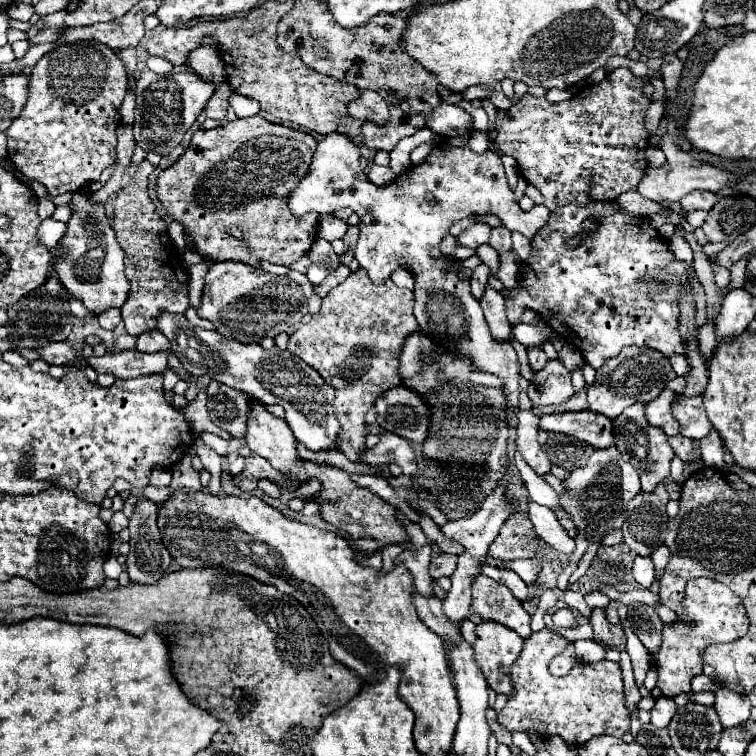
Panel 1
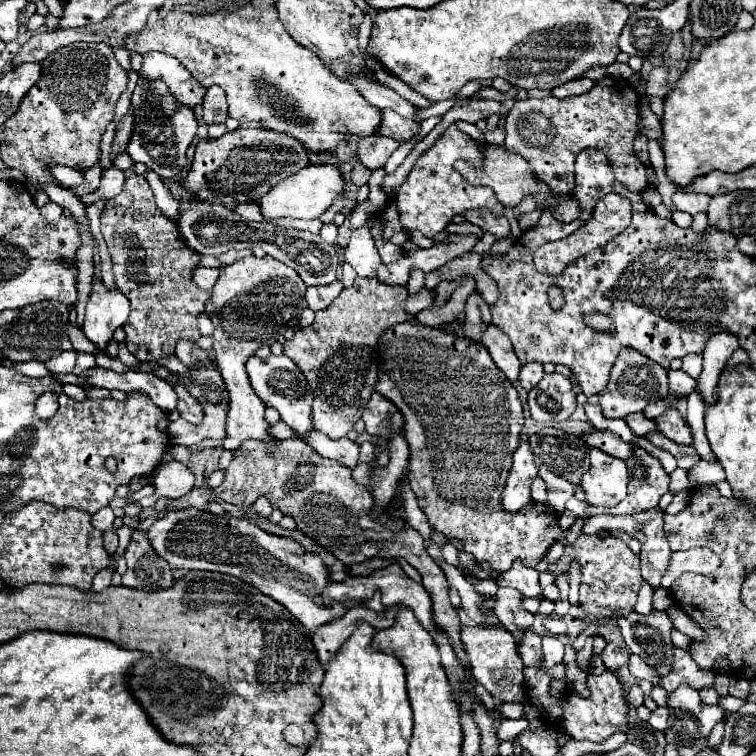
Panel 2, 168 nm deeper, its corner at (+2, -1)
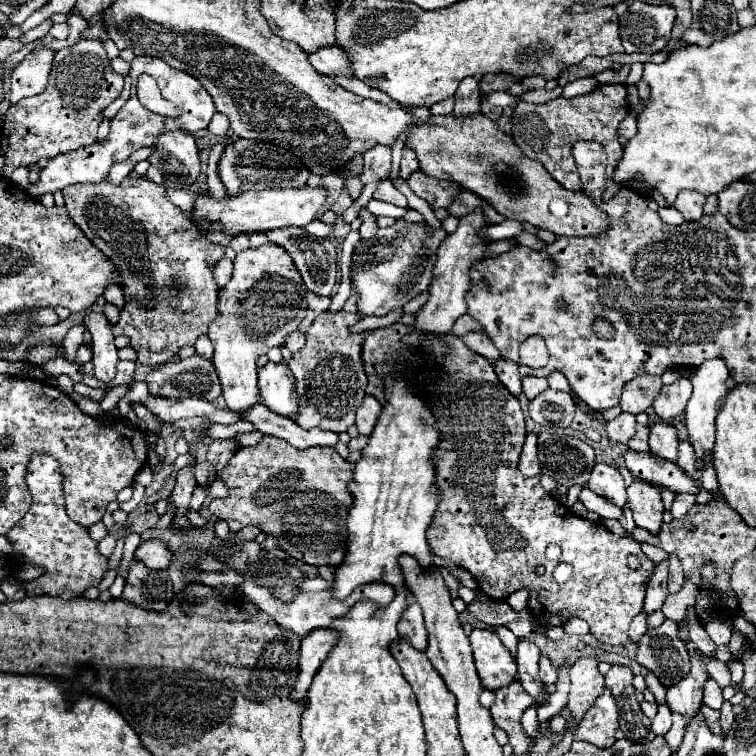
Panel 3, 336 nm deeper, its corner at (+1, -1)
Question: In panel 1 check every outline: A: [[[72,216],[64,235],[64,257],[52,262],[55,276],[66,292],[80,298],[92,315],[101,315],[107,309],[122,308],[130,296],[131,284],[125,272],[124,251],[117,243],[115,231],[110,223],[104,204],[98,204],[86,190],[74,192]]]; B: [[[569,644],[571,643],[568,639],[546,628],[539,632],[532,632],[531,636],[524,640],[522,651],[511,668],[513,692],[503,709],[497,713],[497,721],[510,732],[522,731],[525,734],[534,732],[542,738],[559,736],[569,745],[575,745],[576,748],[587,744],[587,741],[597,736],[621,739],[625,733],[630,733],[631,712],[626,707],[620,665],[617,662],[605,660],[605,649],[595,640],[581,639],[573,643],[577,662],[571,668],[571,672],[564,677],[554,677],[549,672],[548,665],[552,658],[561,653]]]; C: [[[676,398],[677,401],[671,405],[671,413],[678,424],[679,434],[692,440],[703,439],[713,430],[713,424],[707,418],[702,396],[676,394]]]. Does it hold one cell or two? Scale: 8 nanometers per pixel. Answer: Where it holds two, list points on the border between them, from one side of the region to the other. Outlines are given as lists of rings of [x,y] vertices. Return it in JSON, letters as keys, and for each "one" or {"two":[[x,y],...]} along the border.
{"A":"one","B":{"two":[[604,660],[597,662],[577,661]]},"C":"one"}

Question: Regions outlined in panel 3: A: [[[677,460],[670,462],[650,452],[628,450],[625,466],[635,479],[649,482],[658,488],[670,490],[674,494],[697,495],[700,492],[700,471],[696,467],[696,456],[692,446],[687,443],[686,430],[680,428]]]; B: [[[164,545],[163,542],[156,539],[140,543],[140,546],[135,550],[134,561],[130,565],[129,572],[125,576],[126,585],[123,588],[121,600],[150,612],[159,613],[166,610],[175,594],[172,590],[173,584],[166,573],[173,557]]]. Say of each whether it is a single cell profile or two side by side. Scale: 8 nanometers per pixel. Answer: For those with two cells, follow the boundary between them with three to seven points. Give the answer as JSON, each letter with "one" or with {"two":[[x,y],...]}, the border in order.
{"A":{"two":[[675,460],[687,473],[698,481]]},"B":{"two":[[134,560],[139,561],[148,568],[163,569],[165,571]]}}

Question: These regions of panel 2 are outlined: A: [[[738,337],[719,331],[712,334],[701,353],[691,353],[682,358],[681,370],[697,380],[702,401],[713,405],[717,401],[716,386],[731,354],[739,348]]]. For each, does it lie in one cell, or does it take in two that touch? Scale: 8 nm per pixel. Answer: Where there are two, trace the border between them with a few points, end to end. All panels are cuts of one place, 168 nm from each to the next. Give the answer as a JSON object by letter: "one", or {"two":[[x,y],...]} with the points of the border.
{"A":{"two":[[702,352],[702,370],[697,380]]}}

